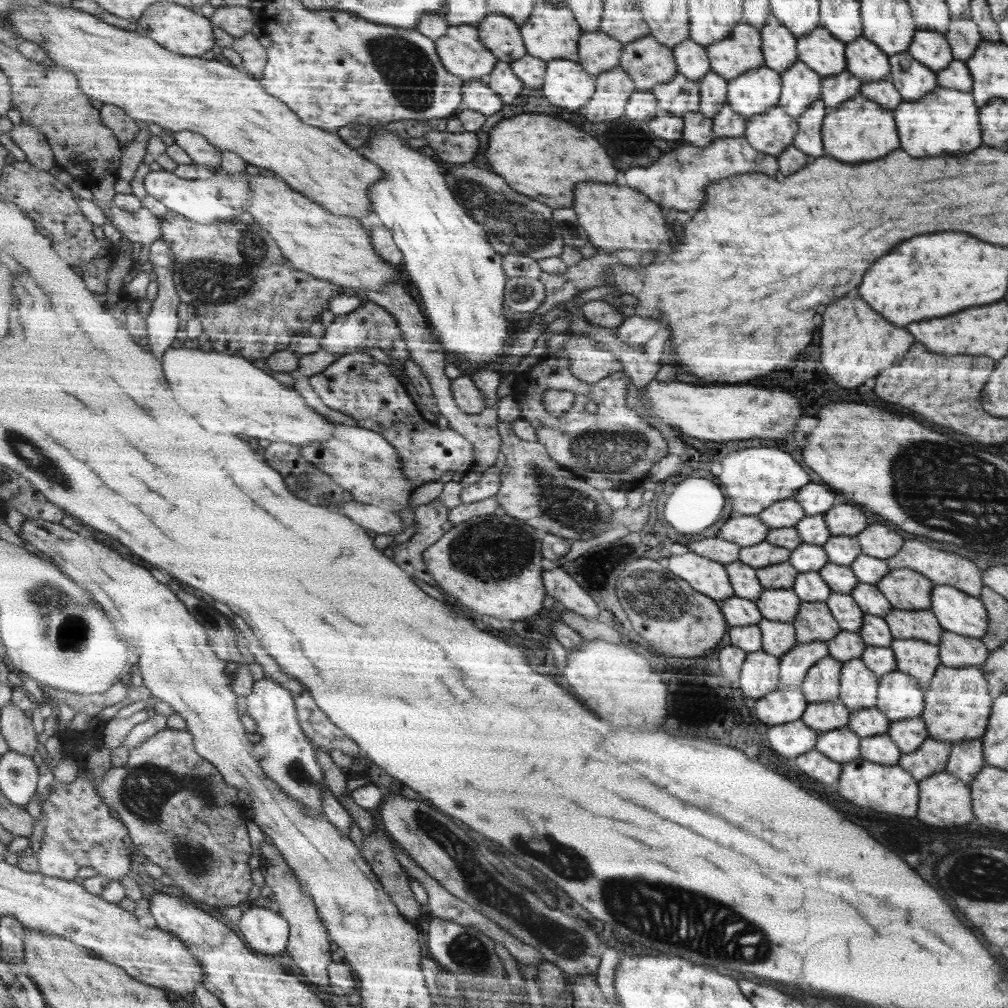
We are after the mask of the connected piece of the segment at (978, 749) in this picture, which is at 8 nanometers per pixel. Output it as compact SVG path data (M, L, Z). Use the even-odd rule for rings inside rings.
M974 738L952 744L946 771L957 775L962 782L972 784L985 764L984 743L980 738Z

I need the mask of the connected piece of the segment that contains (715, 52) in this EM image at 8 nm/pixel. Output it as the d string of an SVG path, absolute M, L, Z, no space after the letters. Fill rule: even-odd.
M742 22L726 42L716 42L705 47L712 63L712 72L734 80L741 74L765 66L765 55L761 42L761 31L749 23Z

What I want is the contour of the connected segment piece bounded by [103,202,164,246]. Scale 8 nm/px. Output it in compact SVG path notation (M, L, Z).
M110 202L109 207L105 207L103 212L108 214L109 223L116 225L124 237L132 243L152 246L158 238L164 236L162 222L147 207L132 213L118 207L115 202Z

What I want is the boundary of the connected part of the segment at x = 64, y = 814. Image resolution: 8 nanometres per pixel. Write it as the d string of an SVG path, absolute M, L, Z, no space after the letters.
M85 774L80 776L76 782L66 784L66 782L54 783L48 800L42 806L42 812L47 819L44 839L39 852L42 872L51 877L79 880L78 874L84 866L95 868L100 875L122 880L126 876L133 875L132 854L136 852L137 846L131 837L128 826L120 820L116 820L110 812L111 806L105 803L105 799L97 790L96 784Z

